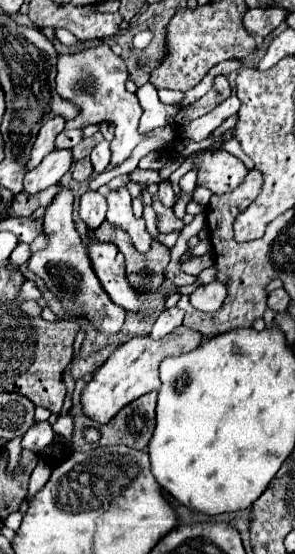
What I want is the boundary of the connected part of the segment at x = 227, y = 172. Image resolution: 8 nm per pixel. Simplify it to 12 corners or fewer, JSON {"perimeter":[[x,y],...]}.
{"perimeter":[[226,151],[196,161],[198,185],[224,195],[242,185],[244,163]]}

